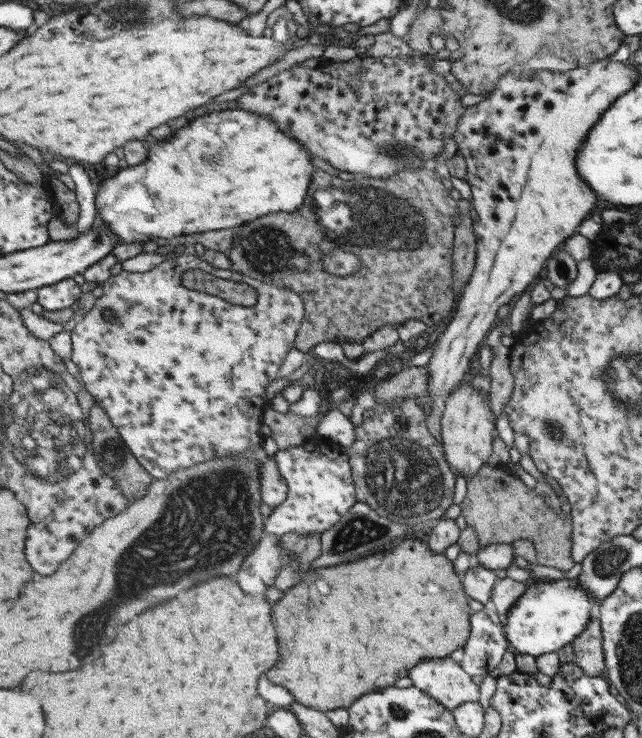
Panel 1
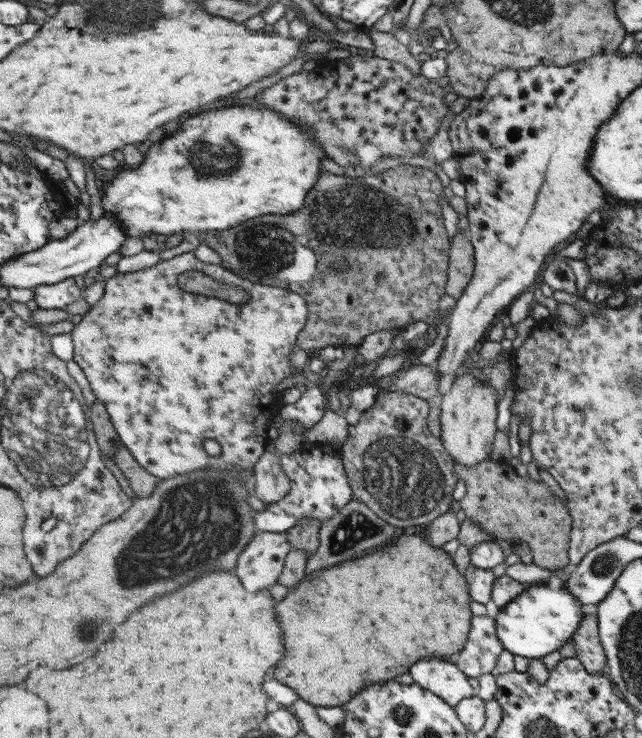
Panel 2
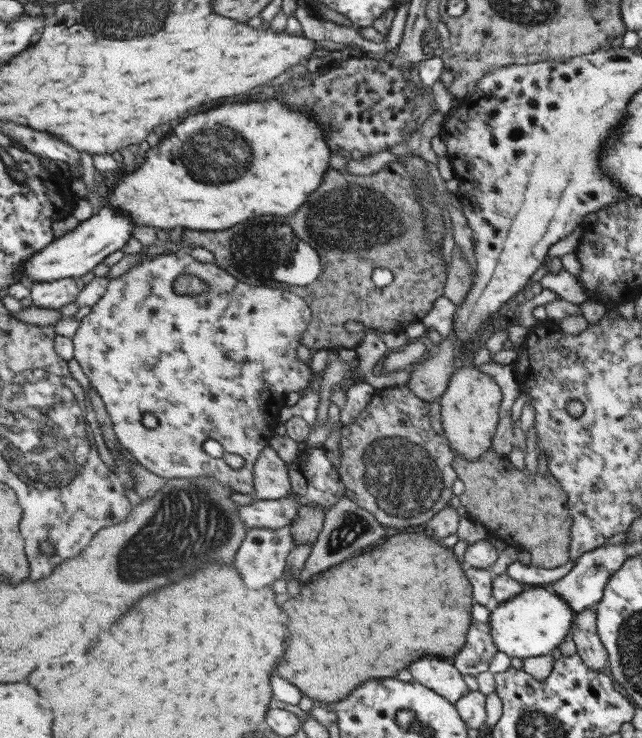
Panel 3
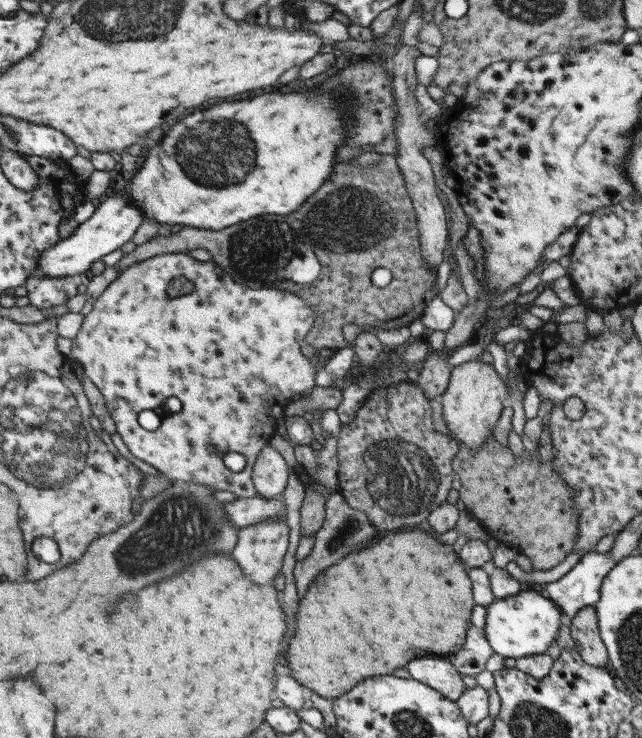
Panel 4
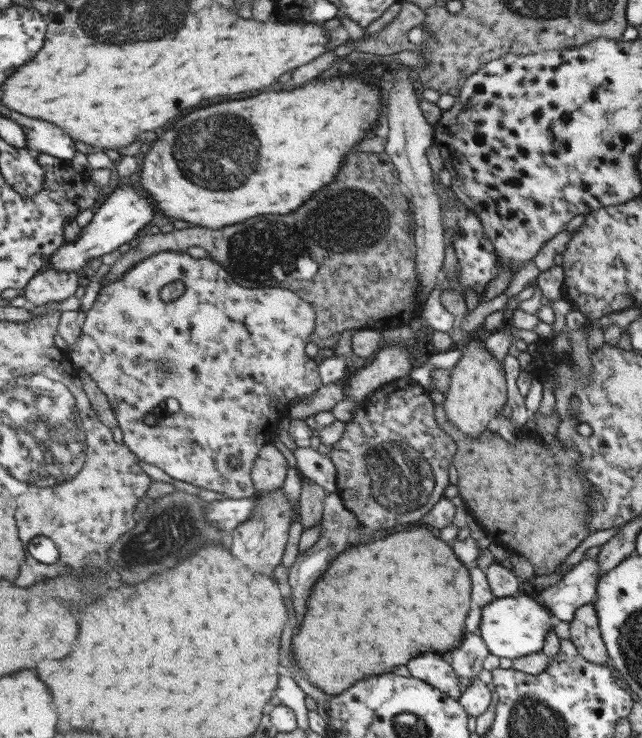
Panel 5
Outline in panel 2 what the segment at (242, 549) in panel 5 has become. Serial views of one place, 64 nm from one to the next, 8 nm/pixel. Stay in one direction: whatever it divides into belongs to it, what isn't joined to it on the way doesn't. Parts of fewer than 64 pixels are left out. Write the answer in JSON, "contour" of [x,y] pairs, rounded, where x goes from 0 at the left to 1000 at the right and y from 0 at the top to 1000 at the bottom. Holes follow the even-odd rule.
{"contour":[[[410,721],[385,740],[372,756],[369,780],[379,794],[391,802],[413,802],[425,791],[435,791],[435,783],[444,772],[447,753],[456,748],[456,737],[447,724]]]}

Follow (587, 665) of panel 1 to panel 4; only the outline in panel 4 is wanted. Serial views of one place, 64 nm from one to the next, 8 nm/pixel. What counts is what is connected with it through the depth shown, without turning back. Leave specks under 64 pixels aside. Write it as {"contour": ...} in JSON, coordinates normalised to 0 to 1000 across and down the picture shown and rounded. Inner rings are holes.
{"contour":[[[927,824],[902,827],[893,837],[886,837],[883,851],[889,856],[889,867],[896,870],[896,878],[905,886],[908,897],[927,905],[945,905],[949,889],[942,873],[933,867]]]}

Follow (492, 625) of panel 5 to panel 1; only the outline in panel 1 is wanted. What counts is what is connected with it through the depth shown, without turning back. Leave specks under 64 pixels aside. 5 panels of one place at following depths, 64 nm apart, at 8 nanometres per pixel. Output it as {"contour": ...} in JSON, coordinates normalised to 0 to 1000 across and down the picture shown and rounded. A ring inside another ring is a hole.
{"contour":[[[858,786],[843,789],[827,797],[821,797],[793,832],[787,835],[787,864],[793,873],[799,873],[808,886],[824,886],[830,892],[843,886],[858,886],[877,878],[880,873],[889,873],[908,854],[917,848],[921,837],[933,829],[933,813],[921,805],[921,799],[911,791],[899,791],[899,786]]]}

